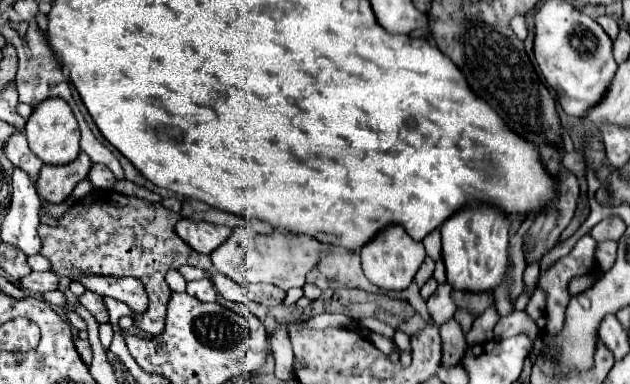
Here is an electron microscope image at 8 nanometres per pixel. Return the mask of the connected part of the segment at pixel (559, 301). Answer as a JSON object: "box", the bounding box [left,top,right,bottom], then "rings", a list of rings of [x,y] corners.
{"box":[539,235,597,333],"rings":[[[583,235],[569,255],[561,257],[549,271],[539,279],[539,289],[547,293],[547,331],[557,333],[565,321],[565,307],[571,299],[567,293],[567,283],[577,275],[587,275],[595,271],[595,245],[597,241],[591,235]]]}

